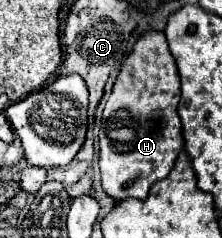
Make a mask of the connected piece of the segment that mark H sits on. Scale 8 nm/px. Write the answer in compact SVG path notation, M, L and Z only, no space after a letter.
M148 30L136 40L118 72L100 128L102 188L116 202L124 198L146 198L150 186L170 174L176 156L184 148L178 102L180 76L166 36L160 30Z

